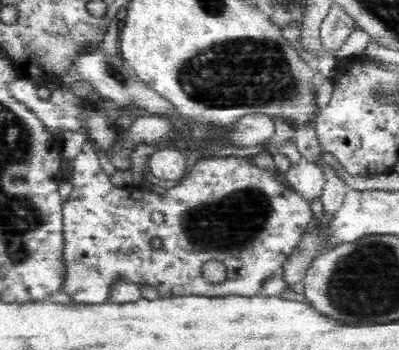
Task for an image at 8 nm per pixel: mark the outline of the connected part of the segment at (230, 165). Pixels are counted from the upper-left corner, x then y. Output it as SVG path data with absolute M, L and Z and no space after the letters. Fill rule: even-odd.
M88 152L78 153L73 160L72 174L73 191L63 203L67 275L61 291L71 295L76 303L100 304L106 301L112 280L116 278L125 278L137 285L145 282L156 288L160 297L256 296L267 277L278 273L284 258L302 235L313 227L315 220L309 201L286 184L284 174L276 166L259 168L246 157L202 159L179 185L170 187L162 196L136 185L118 187L113 184L98 161L98 152L94 156ZM154 212L162 214L162 224L155 224L150 219ZM154 240L160 240L162 246L154 248ZM206 260L223 262L228 280L210 284L202 279L200 266Z

